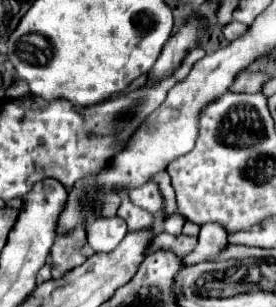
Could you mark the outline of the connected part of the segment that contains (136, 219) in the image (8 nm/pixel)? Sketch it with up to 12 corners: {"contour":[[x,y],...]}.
{"contour":[[123,198],[117,216],[129,232],[153,226],[153,216]]}

